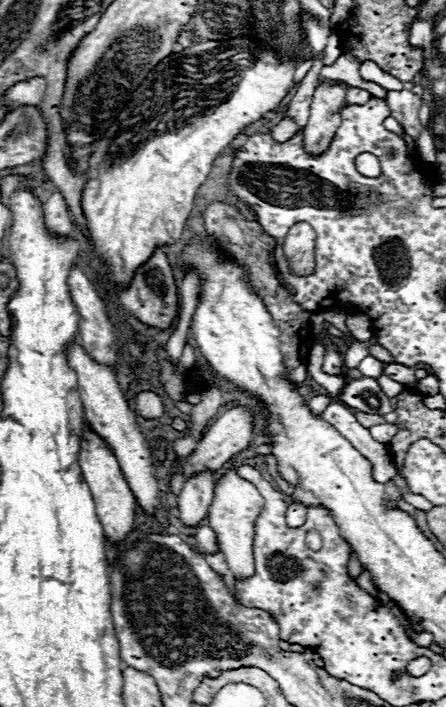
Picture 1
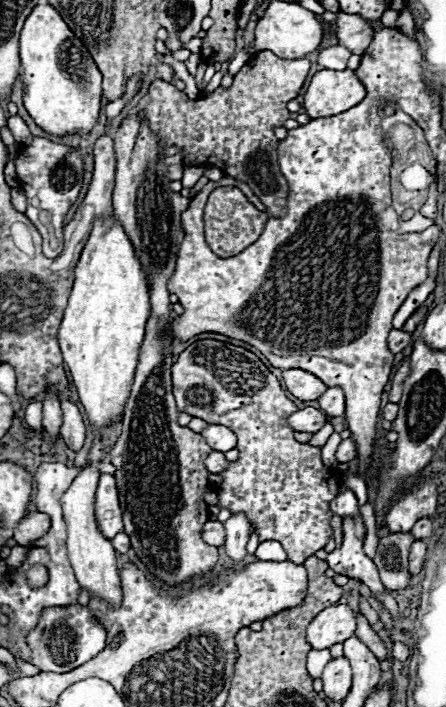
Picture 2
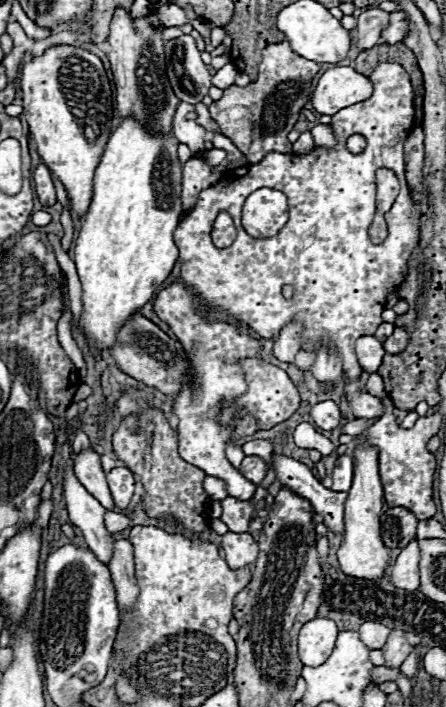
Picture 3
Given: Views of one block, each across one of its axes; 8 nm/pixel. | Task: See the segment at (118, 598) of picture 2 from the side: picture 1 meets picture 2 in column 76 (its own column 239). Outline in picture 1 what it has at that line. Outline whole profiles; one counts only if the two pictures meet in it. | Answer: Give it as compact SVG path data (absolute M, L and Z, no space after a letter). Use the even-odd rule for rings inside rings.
M230 466L222 472L214 486L214 500L208 514L208 526L216 532L218 550L224 554L234 578L248 578L254 576L254 520L260 514L262 496L258 494L256 486L236 474L236 468Z

